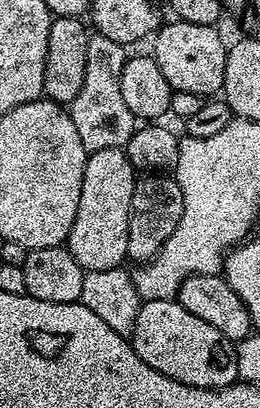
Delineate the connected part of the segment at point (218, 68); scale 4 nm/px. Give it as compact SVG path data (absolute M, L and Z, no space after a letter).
M172 19L155 33L153 55L157 66L161 66L161 74L165 74L165 82L174 91L211 98L222 89L228 45L223 44L219 30L215 26L193 26L193 22Z

